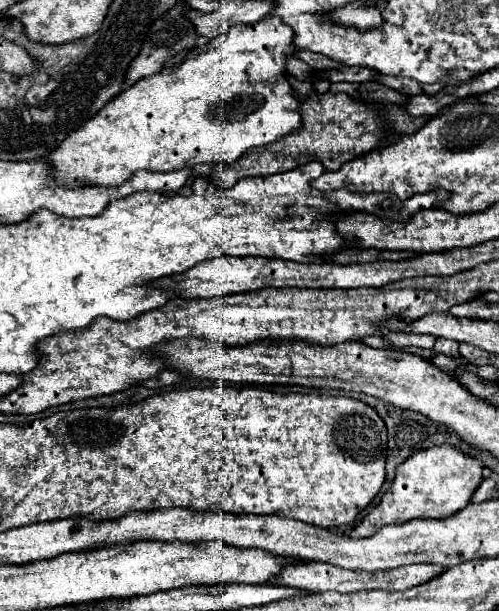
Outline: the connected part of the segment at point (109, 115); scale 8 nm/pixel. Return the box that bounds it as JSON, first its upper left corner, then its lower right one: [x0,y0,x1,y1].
[49,16,301,186]

